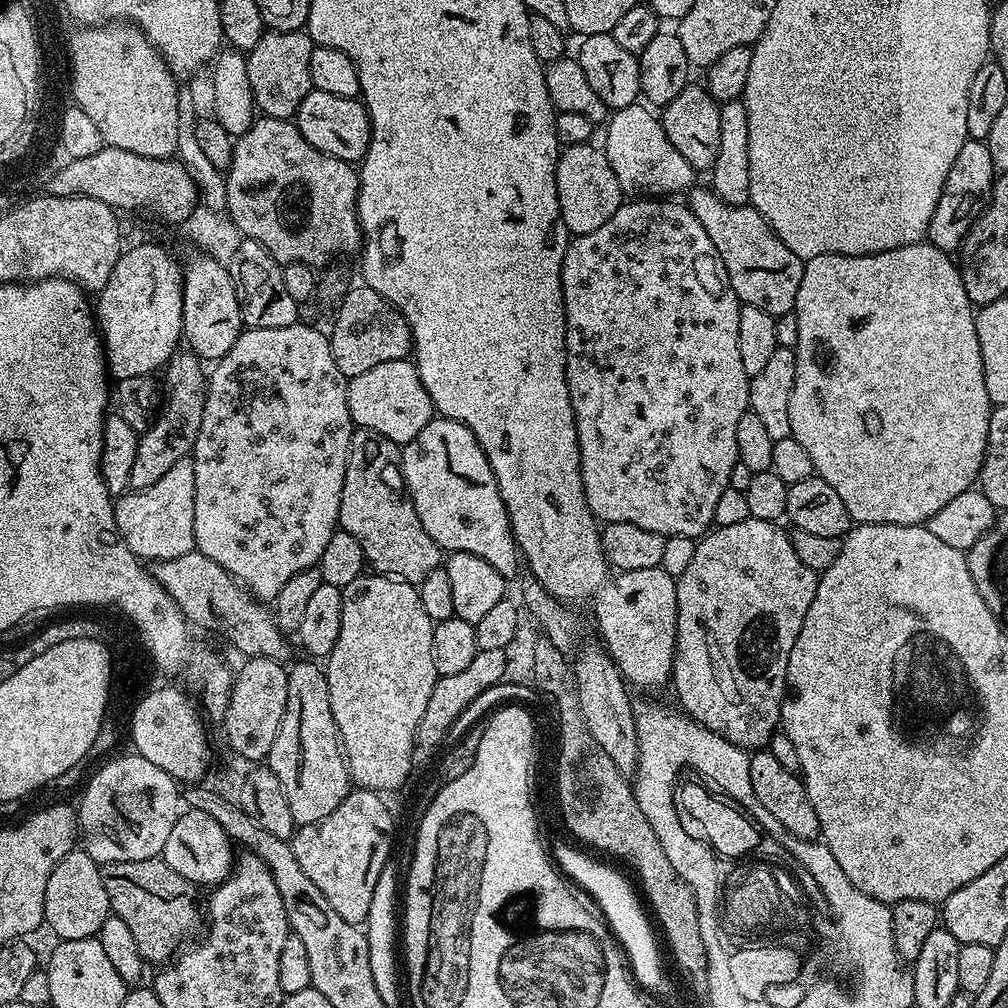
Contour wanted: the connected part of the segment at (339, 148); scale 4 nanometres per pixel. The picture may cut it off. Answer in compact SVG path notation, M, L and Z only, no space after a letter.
M315 90L306 94L302 106L298 106L294 117L296 129L322 154L330 154L339 160L359 162L370 146L372 127L363 99L338 98L338 94L326 94Z

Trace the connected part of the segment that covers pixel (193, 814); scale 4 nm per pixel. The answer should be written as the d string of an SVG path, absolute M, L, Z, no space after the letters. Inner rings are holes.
M188 808L181 811L180 817L174 822L174 830L170 830L170 838L166 838L162 858L170 870L182 874L182 878L197 886L215 886L231 876L234 867L234 842L210 818L210 814L202 814L202 810Z

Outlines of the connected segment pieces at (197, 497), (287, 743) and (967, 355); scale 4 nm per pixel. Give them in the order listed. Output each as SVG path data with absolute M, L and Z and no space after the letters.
M297 322L290 326L282 326L278 330L262 330L261 328L244 328L241 331L238 342L234 342L234 346L230 346L230 354L226 354L221 360L215 361L213 370L207 377L206 383L208 393L204 399L204 409L202 410L202 426L198 426L198 438L192 447L192 461L194 462L194 538L196 539L195 551L206 554L206 558L210 558L214 562L218 562L218 566L222 566L222 570L226 570L236 580L242 582L243 587L251 592L257 600L261 602L275 601L278 590L282 590L282 586L286 586L286 582L290 582L290 578L294 578L294 574L302 574L302 570L310 570L319 565L322 558L322 550L326 550L326 546L330 542L330 538L338 530L340 523L340 503L342 502L342 482L346 478L346 462L348 461L348 451L350 450L350 438L354 431L354 425L350 418L350 402L346 402L346 390L348 389L349 377L342 374L342 370L338 370L338 365L334 363L334 354L330 350L330 342L325 333L320 333L318 329L311 328L308 324Z
M308 658L303 659L288 668L286 714L282 714L282 726L278 726L278 738L274 738L274 746L270 746L270 754L266 761L266 767L274 770L274 774L278 774L278 782L282 782L282 790L286 790L286 802L290 802L290 814L294 814L294 822L298 826L318 822L326 818L330 810L338 810L338 806L347 798L350 791L348 761L344 758L334 714L330 710L328 673L321 665L320 668L316 665L319 663Z
M921 242L865 256L818 254L818 258L804 261L802 286L798 286L794 311L798 320L798 342L794 349L794 390L790 390L791 436L802 442L806 454L810 454L813 473L830 482L838 498L842 498L852 521L856 524L898 526L924 524L938 514L946 502L958 498L958 494L977 483L988 445L990 414L994 406L986 394L982 374L982 350L978 346L974 305L966 294L957 261L949 253L938 250L933 244Z

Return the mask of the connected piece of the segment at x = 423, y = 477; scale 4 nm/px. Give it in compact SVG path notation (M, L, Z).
M445 416L433 418L429 424L422 426L422 430L418 430L409 444L403 445L400 471L404 474L404 486L418 514L418 522L422 522L422 530L426 530L426 534L430 534L430 538L434 538L436 545L445 553L474 554L490 562L490 566L494 566L494 570L506 578L512 578L522 568L522 556L512 537L512 523L508 520L508 511L502 502L494 470L490 470L490 462L482 446L478 446L478 438L474 438L465 424Z

